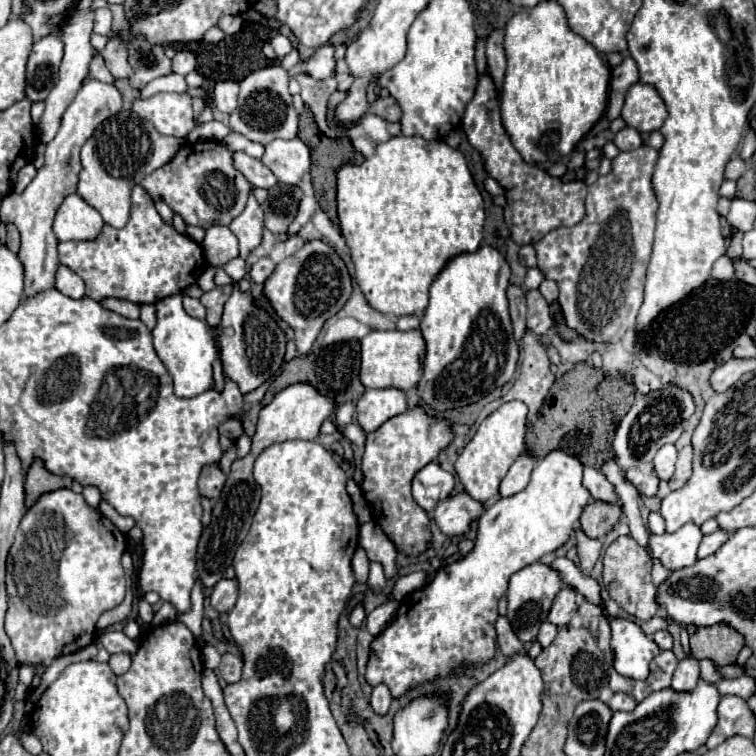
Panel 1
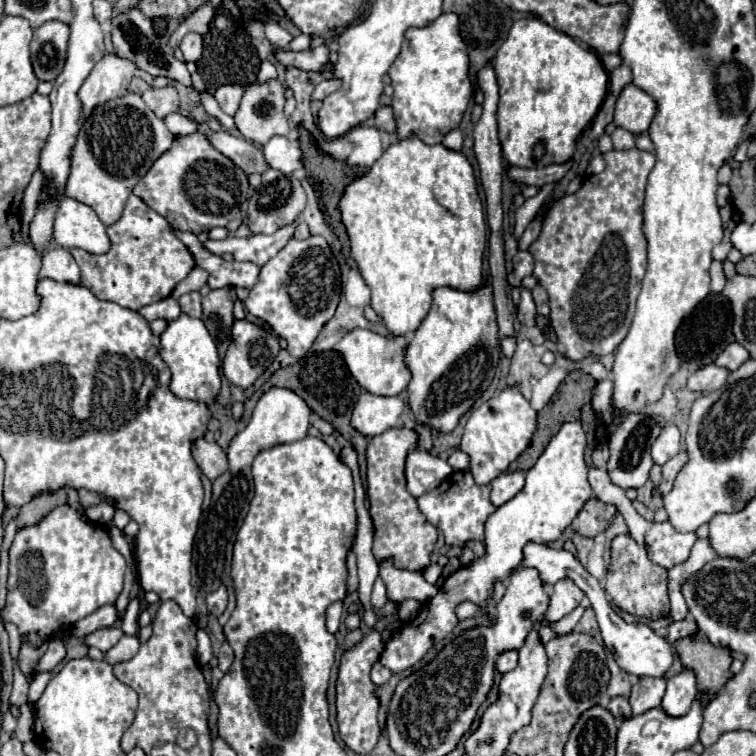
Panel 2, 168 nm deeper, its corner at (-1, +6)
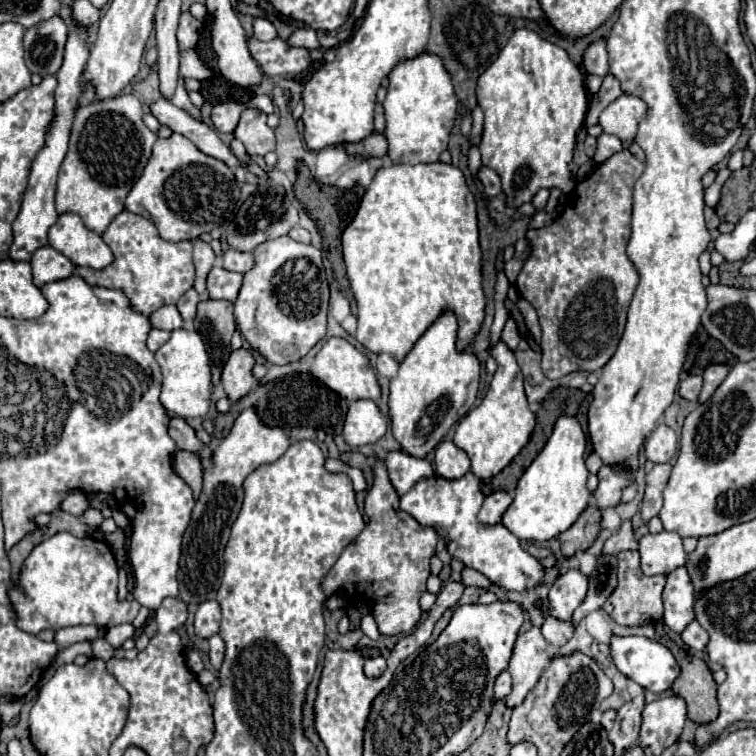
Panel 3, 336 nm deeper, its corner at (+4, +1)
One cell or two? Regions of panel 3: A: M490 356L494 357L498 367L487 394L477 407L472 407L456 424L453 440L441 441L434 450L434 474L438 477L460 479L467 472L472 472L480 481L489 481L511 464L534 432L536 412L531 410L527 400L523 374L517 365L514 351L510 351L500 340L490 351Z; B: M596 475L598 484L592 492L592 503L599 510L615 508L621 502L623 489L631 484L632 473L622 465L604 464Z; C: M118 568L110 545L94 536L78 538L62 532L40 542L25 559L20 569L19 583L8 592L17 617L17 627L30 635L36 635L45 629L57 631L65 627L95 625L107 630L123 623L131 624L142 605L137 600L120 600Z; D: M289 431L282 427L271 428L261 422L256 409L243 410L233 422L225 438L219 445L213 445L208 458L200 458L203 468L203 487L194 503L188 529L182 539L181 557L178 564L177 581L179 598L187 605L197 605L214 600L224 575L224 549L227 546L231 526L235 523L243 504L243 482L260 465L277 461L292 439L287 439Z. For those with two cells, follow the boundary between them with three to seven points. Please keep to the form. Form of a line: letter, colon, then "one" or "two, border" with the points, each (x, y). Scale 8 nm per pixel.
A: two, border (453, 440), (468, 456), (470, 471)
B: one
C: one
D: one

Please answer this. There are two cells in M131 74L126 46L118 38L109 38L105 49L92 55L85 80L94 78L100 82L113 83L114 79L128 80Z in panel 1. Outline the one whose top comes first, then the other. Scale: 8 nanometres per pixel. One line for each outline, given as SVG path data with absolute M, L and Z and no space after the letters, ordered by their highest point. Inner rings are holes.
M108 39L105 49L98 51L106 61L107 69L111 71L114 79L126 79L132 74L132 68L128 65L128 52L120 39Z
M98 52L94 53L91 57L91 62L88 66L88 76L86 81L91 78L100 80L100 82L113 83L114 77L111 71L107 69L106 61L99 55Z

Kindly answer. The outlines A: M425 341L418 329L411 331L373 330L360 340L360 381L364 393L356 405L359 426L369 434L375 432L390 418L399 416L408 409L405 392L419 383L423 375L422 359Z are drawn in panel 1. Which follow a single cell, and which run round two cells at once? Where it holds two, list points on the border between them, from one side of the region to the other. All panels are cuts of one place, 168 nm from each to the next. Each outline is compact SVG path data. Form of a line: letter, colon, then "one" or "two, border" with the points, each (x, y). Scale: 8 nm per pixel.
A: two, border (364, 389), (397, 387), (404, 392)

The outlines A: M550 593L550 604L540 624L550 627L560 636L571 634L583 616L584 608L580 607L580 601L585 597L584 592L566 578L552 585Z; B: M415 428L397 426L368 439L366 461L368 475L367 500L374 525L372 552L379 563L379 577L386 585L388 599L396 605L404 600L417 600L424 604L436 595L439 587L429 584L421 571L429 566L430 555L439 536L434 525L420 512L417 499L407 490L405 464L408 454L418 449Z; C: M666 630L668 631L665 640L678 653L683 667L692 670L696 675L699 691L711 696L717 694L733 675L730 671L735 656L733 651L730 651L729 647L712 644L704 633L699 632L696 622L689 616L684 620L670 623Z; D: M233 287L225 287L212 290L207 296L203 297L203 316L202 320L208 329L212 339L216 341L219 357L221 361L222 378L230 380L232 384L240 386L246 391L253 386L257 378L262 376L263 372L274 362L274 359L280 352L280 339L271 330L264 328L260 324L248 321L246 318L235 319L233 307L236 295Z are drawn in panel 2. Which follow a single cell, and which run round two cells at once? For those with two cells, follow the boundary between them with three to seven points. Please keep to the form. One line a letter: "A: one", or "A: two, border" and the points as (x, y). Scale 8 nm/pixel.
A: two, border (579, 605), (558, 619), (545, 619)
B: two, border (379, 563), (384, 558), (390, 557), (397, 567), (420, 572)
C: two, border (698, 632), (681, 637), (674, 644), (674, 647)
D: two, border (235, 319), (230, 328), (229, 344), (222, 359)

